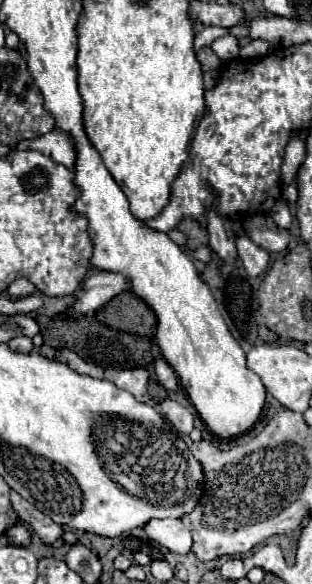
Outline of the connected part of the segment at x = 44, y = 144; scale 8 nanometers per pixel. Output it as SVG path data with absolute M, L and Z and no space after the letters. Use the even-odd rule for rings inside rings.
M52 131L48 135L44 135L42 139L34 139L32 143L20 143L20 149L36 149L42 155L50 157L56 163L62 163L64 167L72 169L76 167L76 143L72 139L72 135L68 135L66 131Z

